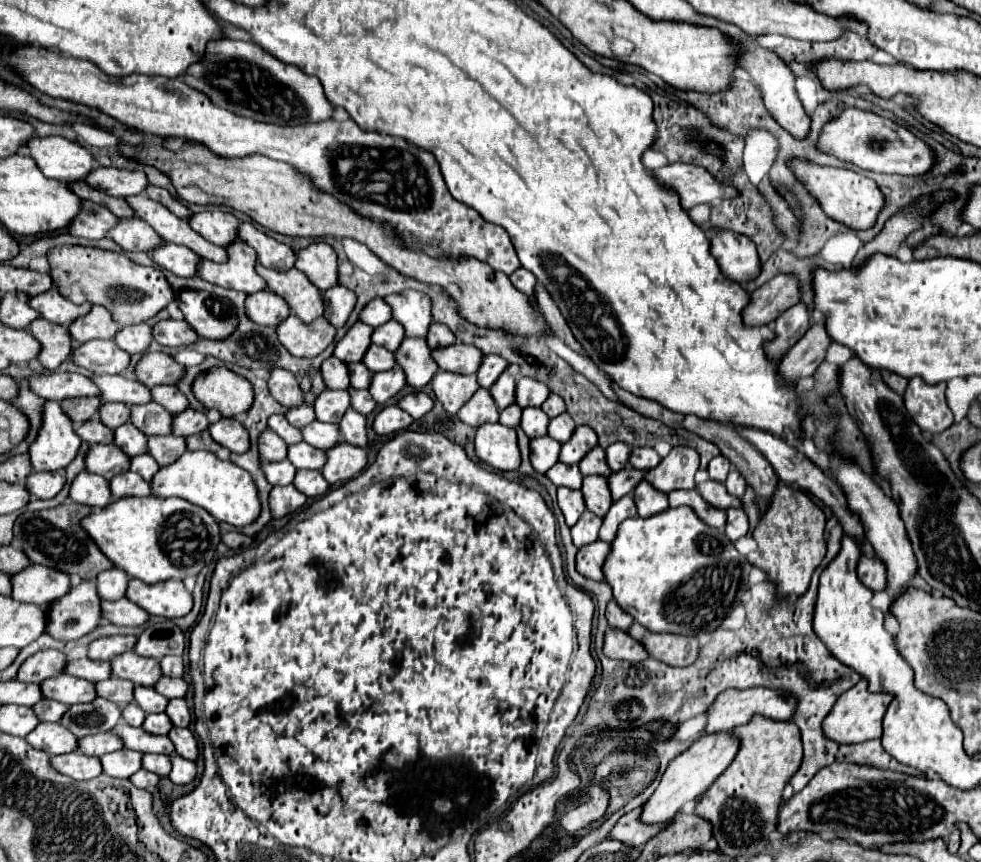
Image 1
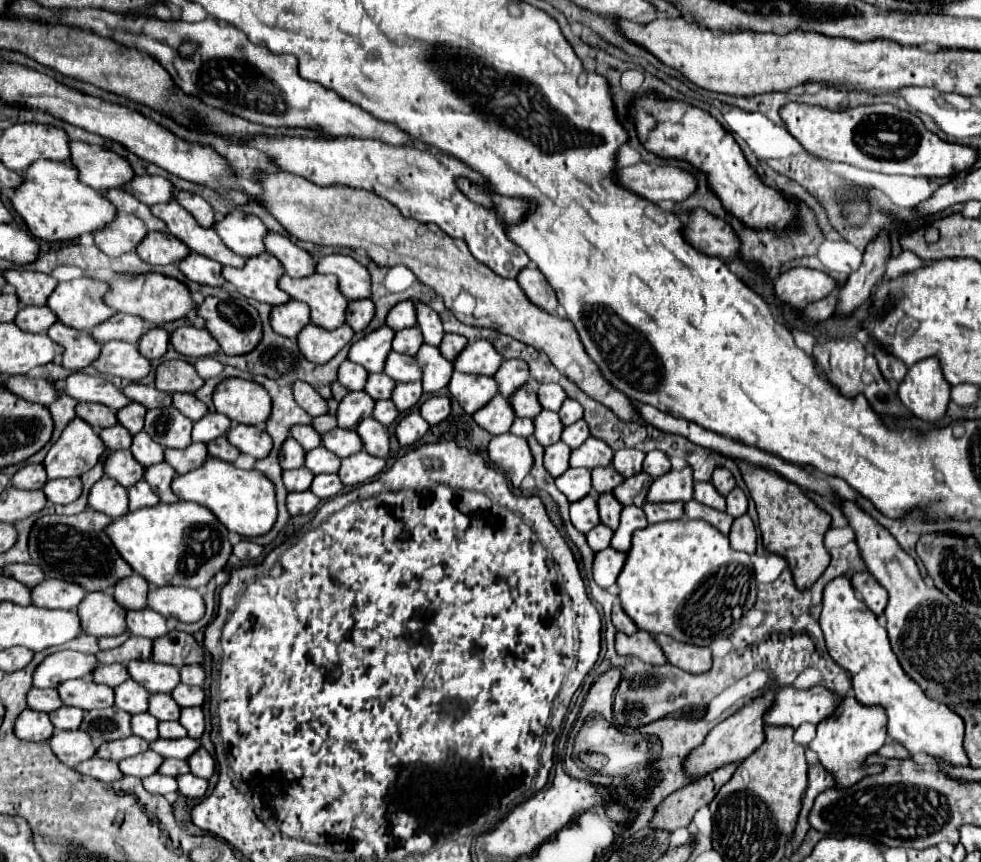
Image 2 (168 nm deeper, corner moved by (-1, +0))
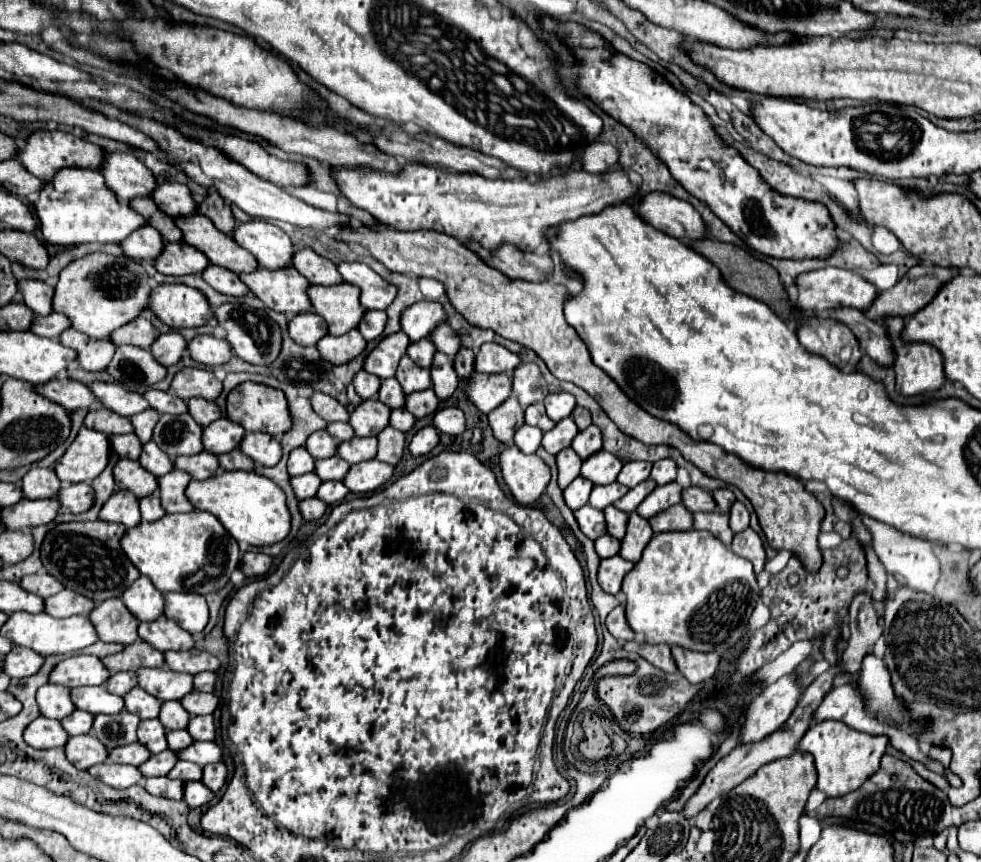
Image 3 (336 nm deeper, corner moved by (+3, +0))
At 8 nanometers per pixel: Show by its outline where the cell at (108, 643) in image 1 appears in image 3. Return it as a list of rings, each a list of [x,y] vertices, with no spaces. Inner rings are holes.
[[[137,641],[129,647],[125,647],[121,653],[105,657],[103,665],[111,673],[131,671],[131,669],[139,669],[139,667],[163,667],[165,665],[165,655],[161,651],[157,651],[155,647],[151,647],[149,643]]]

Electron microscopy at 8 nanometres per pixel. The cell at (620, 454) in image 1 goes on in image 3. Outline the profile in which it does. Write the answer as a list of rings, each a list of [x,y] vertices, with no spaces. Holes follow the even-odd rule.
[[[631,461],[627,465],[623,465],[617,481],[629,489],[637,487],[637,483],[643,483],[645,479],[649,479],[651,473],[651,463],[649,461]]]

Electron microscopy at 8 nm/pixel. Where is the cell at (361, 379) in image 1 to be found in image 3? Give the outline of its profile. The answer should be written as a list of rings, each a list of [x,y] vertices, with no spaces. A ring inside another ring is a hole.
[[[393,377],[391,379],[383,379],[377,399],[383,401],[385,405],[389,405],[391,409],[403,409],[405,407],[405,393],[399,387],[399,381],[393,379]]]

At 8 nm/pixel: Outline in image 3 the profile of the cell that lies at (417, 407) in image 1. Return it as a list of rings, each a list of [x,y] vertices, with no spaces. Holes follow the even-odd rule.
[[[443,407],[433,415],[433,425],[447,435],[461,435],[465,431],[465,415],[457,407]]]

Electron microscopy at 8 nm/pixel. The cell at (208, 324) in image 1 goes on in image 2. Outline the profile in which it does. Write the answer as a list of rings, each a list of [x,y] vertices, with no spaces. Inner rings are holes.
[[[205,297],[201,305],[197,305],[197,315],[205,319],[207,331],[219,341],[221,351],[225,355],[243,355],[249,353],[261,339],[261,321],[257,311],[247,303],[245,297],[229,297],[229,299],[219,299],[219,297]]]

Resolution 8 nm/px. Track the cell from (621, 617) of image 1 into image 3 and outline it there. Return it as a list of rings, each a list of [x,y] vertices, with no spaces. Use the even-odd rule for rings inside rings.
[[[623,605],[615,607],[615,609],[609,613],[605,625],[607,625],[609,633],[617,639],[619,645],[635,639],[635,633],[631,631],[631,627],[629,627],[629,623],[627,623],[627,619],[625,619],[625,607],[623,607]]]

